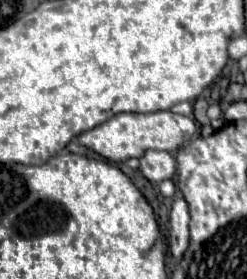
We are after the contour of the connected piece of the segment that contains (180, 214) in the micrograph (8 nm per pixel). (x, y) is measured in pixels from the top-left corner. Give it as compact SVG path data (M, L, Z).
M176 199L170 211L170 253L174 261L180 261L188 249L188 203L184 199Z

